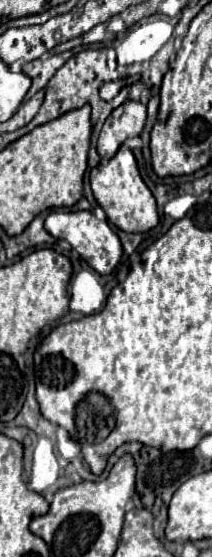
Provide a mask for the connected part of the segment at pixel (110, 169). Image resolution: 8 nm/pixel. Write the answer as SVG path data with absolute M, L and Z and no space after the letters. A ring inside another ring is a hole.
M121 147L113 159L103 161L95 169L91 169L91 189L93 189L97 203L107 213L107 221L119 227L121 231L143 233L143 231L153 229L159 223L155 197L143 183L139 169L137 169L137 161L127 147Z

